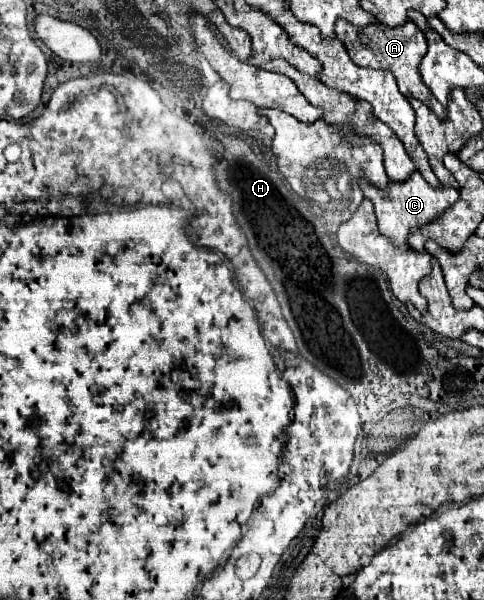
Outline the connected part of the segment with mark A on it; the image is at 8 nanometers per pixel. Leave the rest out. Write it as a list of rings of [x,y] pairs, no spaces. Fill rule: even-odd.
[[[339,20],[335,26],[335,34],[337,38],[345,44],[351,60],[357,66],[363,68],[375,68],[375,70],[389,70],[395,80],[397,86],[401,90],[403,96],[407,98],[415,98],[421,100],[423,104],[427,104],[439,118],[447,118],[445,108],[435,100],[435,96],[431,96],[431,90],[423,84],[421,74],[419,74],[419,64],[423,60],[423,56],[427,54],[427,40],[423,36],[423,32],[409,20],[407,24],[403,24],[401,28],[387,28],[387,26],[369,26],[363,32],[357,32],[351,24],[347,24],[345,20]]]

